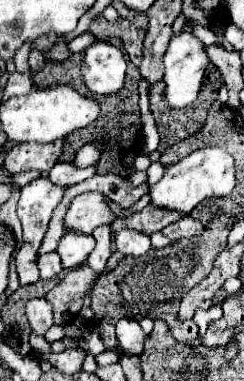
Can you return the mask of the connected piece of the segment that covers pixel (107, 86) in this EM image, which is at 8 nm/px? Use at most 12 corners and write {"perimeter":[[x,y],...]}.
{"perimeter":[[107,42],[85,50],[83,76],[93,94],[125,82],[123,52]]}

